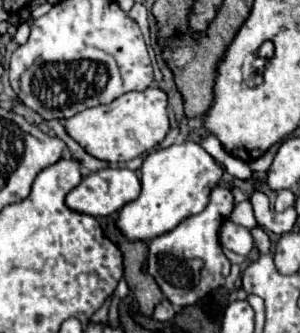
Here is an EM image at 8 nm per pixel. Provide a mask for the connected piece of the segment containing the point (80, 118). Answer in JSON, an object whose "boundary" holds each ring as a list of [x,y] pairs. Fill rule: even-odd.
{"boundary":[[[148,87],[144,91],[124,93],[110,105],[98,105],[80,111],[78,115],[64,119],[64,129],[92,157],[108,163],[122,163],[154,149],[166,137],[166,133],[170,131],[166,105],[168,105],[166,93],[158,87]]]}

